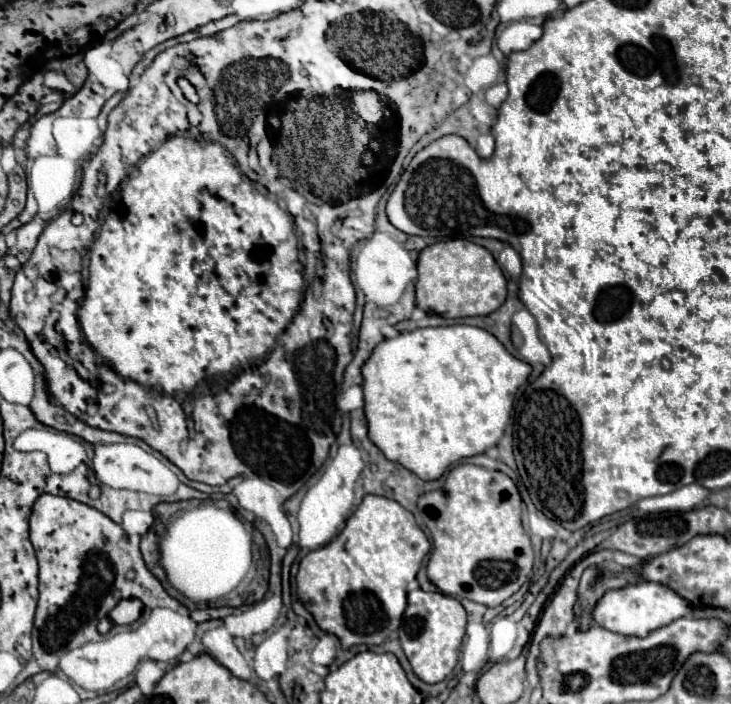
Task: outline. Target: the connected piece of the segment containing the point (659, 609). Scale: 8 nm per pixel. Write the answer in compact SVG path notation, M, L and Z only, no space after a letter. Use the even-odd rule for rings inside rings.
M641 581L637 585L629 585L625 589L615 589L605 593L593 611L593 619L597 625L619 635L647 637L651 631L663 625L669 625L671 621L685 617L689 613L691 613L689 601L679 597L673 589L667 589L665 585L659 585L653 581Z

